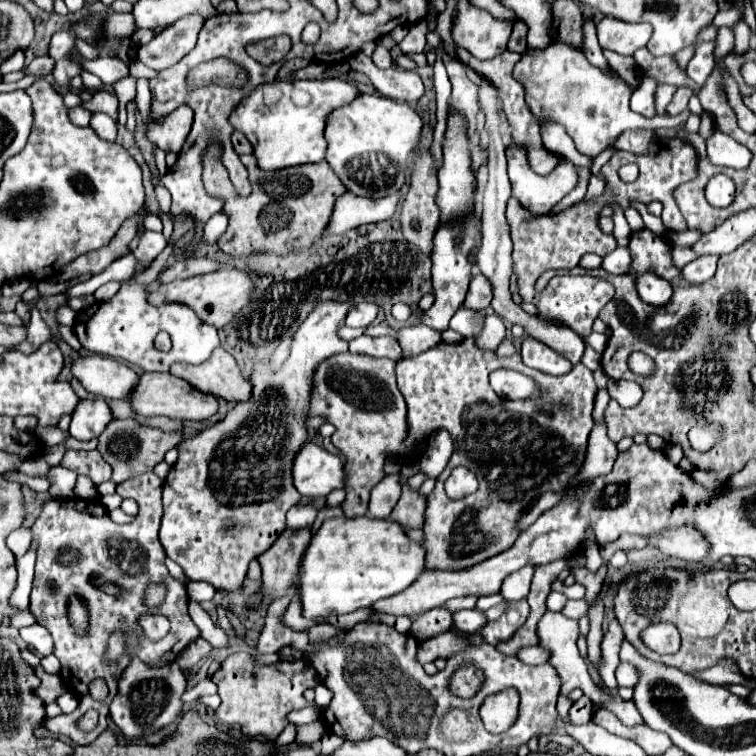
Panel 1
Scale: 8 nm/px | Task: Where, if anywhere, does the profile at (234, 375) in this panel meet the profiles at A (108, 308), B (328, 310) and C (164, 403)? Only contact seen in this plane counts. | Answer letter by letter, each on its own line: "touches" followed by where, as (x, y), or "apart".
A: touches (195, 363)
B: touches (250, 395)
C: touches (193, 385)

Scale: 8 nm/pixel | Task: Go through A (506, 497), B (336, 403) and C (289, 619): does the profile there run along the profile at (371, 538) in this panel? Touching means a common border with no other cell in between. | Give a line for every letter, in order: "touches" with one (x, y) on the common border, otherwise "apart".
A: touches (424, 556)
B: touches (355, 516)
C: touches (300, 606)

